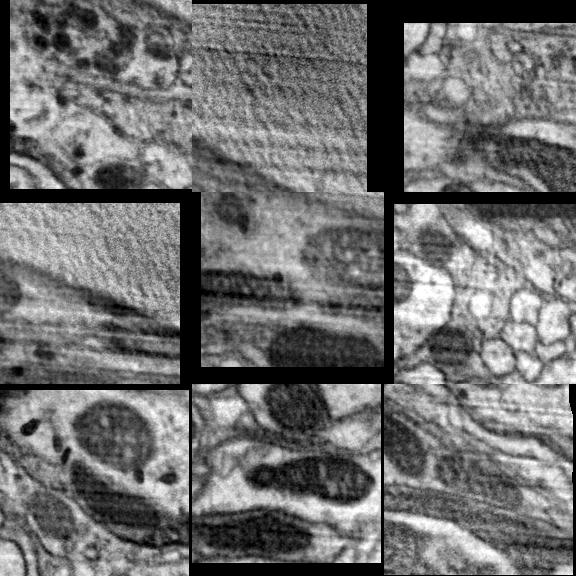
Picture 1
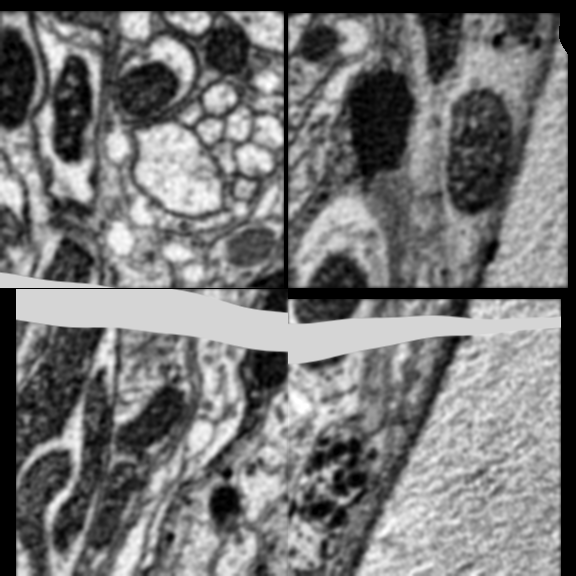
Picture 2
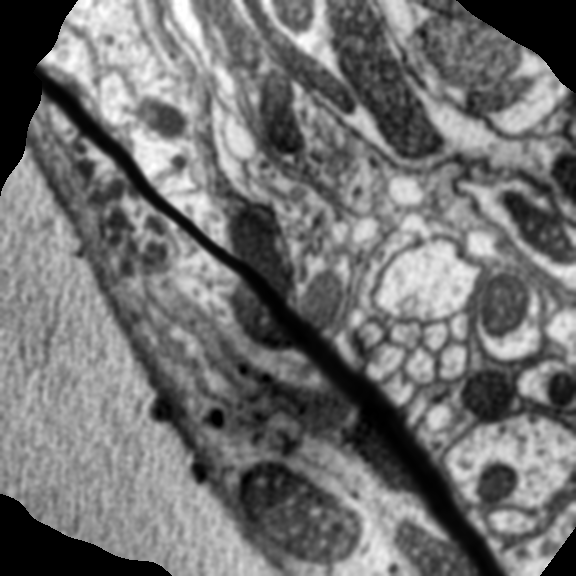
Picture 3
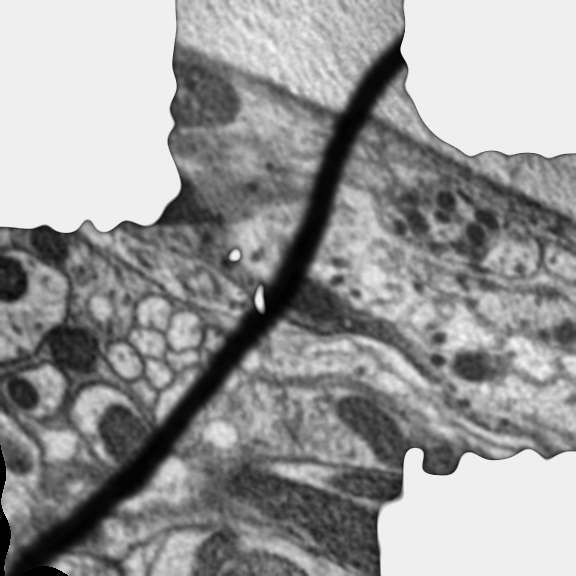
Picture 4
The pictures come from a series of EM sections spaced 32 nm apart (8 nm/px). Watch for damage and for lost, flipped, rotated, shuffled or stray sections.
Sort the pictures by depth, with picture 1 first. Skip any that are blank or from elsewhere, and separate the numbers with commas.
1, 4, 2, 3

